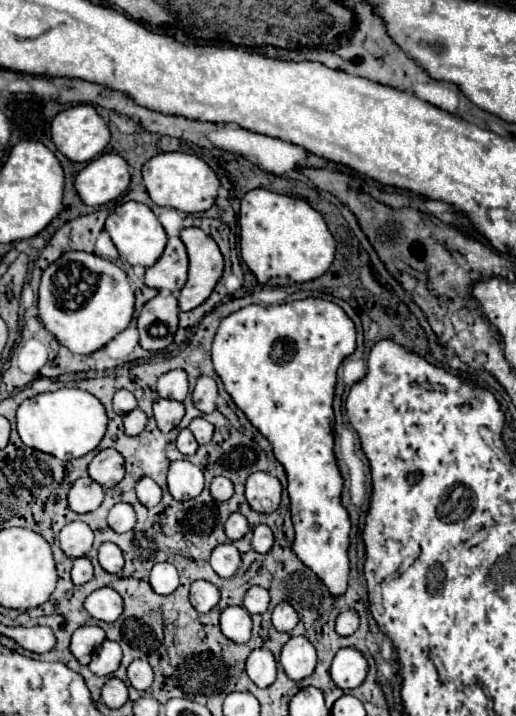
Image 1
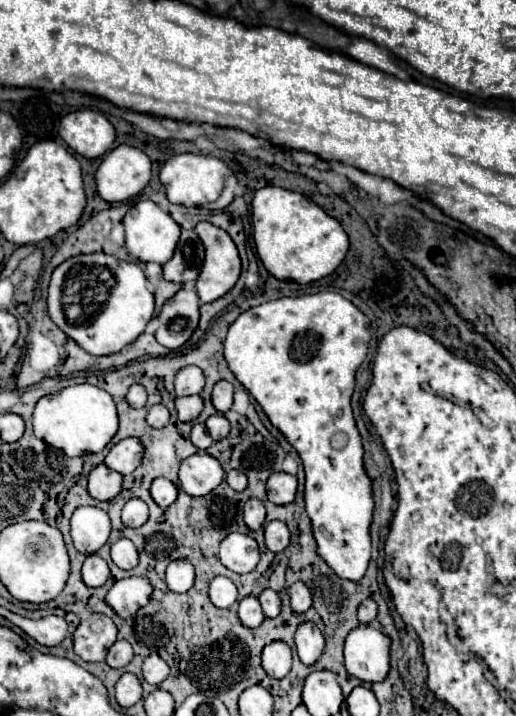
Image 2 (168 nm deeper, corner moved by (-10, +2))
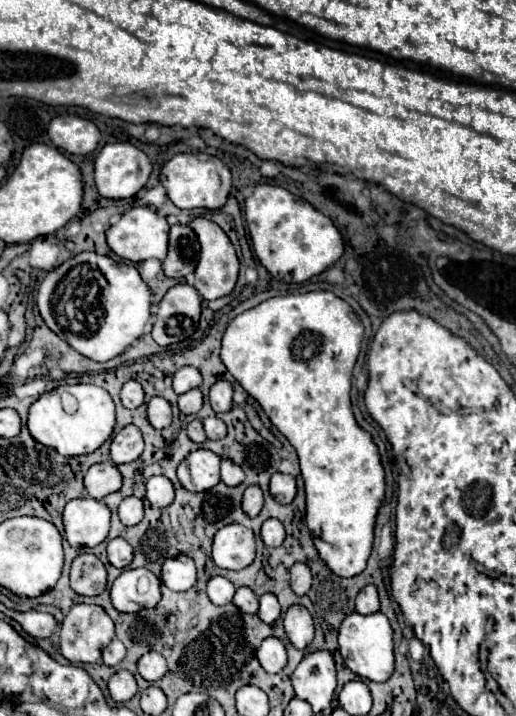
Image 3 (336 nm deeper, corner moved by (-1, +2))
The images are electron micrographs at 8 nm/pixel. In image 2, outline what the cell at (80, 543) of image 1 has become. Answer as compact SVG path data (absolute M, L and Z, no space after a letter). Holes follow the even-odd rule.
M91 505L75 509L71 517L71 537L79 553L91 555L97 553L109 539L111 521L107 511Z

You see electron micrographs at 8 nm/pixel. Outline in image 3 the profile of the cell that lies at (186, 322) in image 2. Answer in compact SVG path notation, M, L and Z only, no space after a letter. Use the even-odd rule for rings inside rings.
M186 283L168 289L158 305L156 321L152 327L154 341L166 347L188 339L198 327L200 303L202 299L198 297L198 291Z

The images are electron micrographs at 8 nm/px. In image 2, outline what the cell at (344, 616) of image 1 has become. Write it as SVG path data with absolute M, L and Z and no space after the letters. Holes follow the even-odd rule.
M365 599L365 601L359 605L357 617L359 617L361 623L371 623L371 621L377 617L377 603L375 603L373 599Z

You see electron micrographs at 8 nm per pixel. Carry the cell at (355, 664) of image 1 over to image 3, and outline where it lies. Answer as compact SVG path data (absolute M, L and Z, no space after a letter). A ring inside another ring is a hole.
M352 613L342 621L340 635L338 635L338 645L342 659L346 667L356 673L362 679L370 681L386 681L390 673L394 671L394 651L392 651L392 627L382 613L372 613L372 615L358 615Z

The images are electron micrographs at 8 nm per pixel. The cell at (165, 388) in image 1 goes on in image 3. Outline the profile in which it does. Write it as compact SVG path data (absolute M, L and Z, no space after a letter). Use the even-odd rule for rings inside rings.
M182 367L182 369L176 371L172 387L174 387L174 391L178 395L182 395L182 393L186 393L190 389L196 389L200 383L202 383L202 375L200 375L200 371L196 367Z

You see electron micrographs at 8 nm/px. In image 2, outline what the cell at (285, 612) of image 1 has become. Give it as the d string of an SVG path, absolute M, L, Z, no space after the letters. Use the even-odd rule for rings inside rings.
M297 581L297 583L293 583L291 585L291 589L289 589L289 595L291 595L291 607L295 609L295 611L307 611L309 607L311 607L311 591L309 591L309 587L303 583L303 581Z

